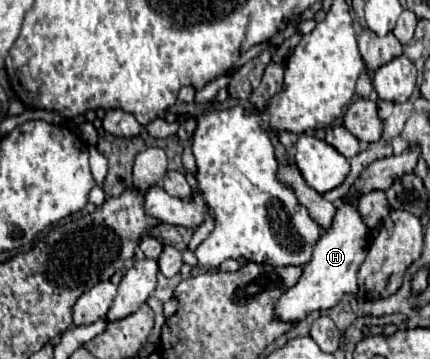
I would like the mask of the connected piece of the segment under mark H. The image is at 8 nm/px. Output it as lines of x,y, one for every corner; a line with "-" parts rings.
341,203
333,225
323,233
313,249
311,261
303,267
299,281
289,287
275,305
275,319
283,323
299,323
313,311
335,307
345,293
357,291
357,271
367,255
367,225
357,213
355,203

